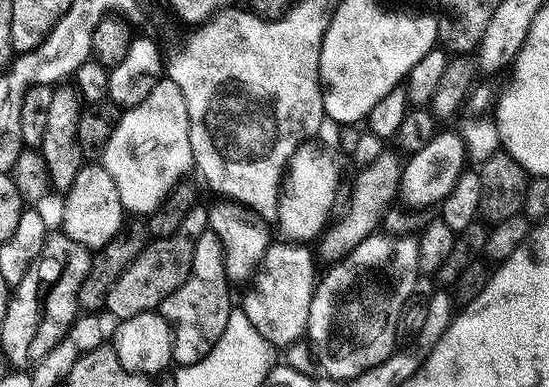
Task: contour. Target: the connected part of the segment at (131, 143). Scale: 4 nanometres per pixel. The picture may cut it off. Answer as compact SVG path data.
M169 78L160 79L157 85L153 85L149 97L145 97L145 101L141 101L141 105L133 105L126 108L119 116L119 124L117 129L113 129L113 137L109 137L109 145L105 145L103 150L103 158L101 160L103 167L109 173L109 177L113 177L113 185L117 185L117 193L121 193L121 205L124 212L130 213L135 217L146 217L154 213L161 205L161 201L165 201L165 197L173 188L188 178L187 174L192 174L195 158L193 157L193 145L189 141L189 109L185 107L185 96L181 93L181 89L177 89L177 85Z

